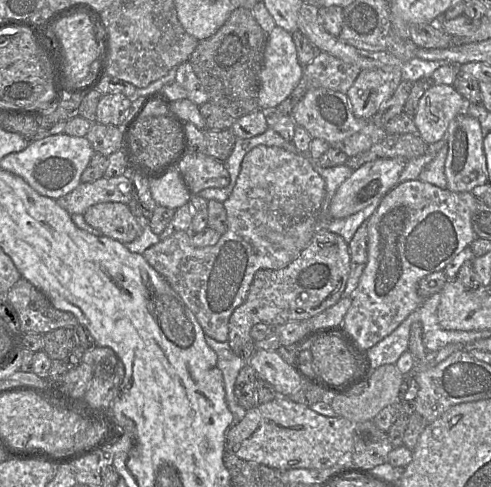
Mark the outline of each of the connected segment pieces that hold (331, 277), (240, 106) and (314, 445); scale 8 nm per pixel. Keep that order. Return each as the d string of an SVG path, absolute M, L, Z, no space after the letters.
M326 227L316 230L299 256L281 269L258 270L246 300L232 313L228 323L228 342L240 358L248 362L256 350L251 328L258 323L279 326L296 320L308 320L337 303L350 273L349 244Z
M237 7L212 36L199 41L188 59L208 95L208 102L224 108L236 119L260 109L259 74L263 64L267 35L255 20L251 9Z
M277 396L246 410L241 420L229 428L226 452L278 471L326 469L347 458L353 451L355 424L341 416L326 417L288 397Z

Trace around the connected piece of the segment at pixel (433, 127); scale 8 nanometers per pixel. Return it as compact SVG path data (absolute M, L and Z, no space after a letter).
M434 84L419 99L414 113L413 120L417 133L428 145L440 141L445 136L450 122L459 114L466 113L469 104L453 85Z

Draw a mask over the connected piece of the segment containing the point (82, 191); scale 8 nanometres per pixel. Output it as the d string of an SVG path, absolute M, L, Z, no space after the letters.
M126 171L117 177L102 177L94 182L80 183L70 193L56 199L70 215L84 214L85 211L102 202L128 204L135 197L131 174Z

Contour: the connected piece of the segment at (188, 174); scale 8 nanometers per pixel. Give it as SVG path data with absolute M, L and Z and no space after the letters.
M189 151L178 169L193 195L206 188L224 188L230 183L230 175L224 163L203 153Z

